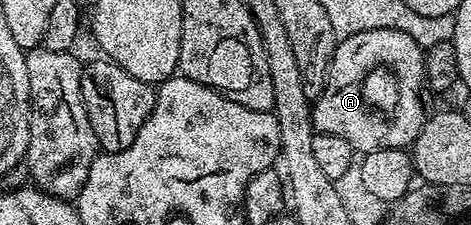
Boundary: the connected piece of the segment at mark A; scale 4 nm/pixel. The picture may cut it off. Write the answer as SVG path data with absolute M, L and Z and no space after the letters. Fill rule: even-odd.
M369 30L347 34L339 41L330 62L330 71L322 95L313 99L310 119L320 134L341 134L354 151L370 154L380 148L413 147L428 110L422 107L422 90L426 86L426 50L403 30ZM378 74L386 74L387 82L378 83ZM378 110L386 118L378 118Z

